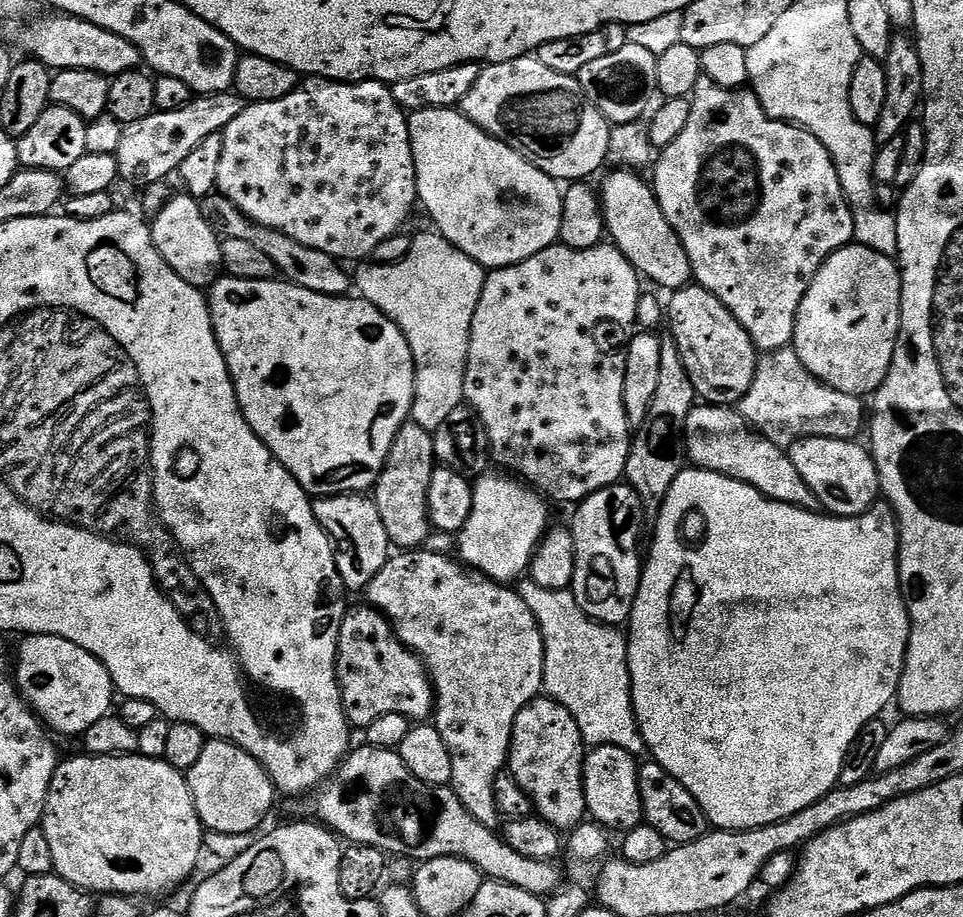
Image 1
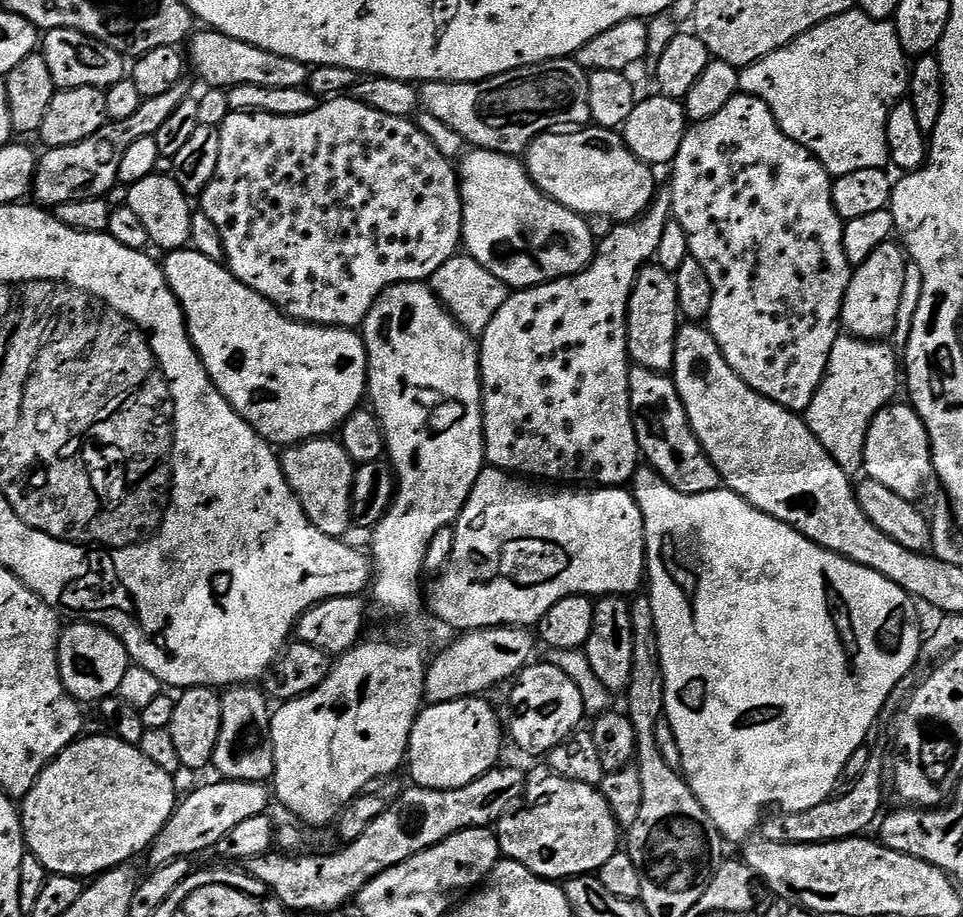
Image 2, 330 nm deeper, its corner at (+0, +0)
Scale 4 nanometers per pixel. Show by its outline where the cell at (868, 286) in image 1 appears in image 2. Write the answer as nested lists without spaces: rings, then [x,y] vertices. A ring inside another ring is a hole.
[[[889,242],[878,246],[866,262],[855,265],[840,311],[840,323],[845,333],[857,336],[859,340],[883,341],[888,338],[898,324],[899,298],[902,296],[907,264],[905,249],[899,243]]]

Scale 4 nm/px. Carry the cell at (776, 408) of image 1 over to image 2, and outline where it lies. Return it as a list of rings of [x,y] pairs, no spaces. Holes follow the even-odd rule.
[[[841,334],[834,342],[834,350],[830,350],[830,362],[826,366],[826,374],[810,402],[810,406],[802,413],[810,426],[814,438],[822,442],[822,446],[838,462],[843,472],[855,474],[859,468],[865,467],[864,451],[866,438],[870,430],[870,422],[893,403],[896,392],[896,372],[901,371],[902,364],[898,352],[879,340],[859,340],[851,334]]]

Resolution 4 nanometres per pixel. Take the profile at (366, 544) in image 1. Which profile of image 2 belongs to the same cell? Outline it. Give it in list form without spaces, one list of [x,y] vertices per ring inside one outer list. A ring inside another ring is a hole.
[[[317,438],[306,440],[303,444],[288,446],[283,449],[280,456],[280,464],[284,467],[284,477],[292,493],[298,498],[304,513],[322,530],[322,534],[339,538],[346,533],[348,527],[352,526],[352,473],[354,462],[346,454],[344,445],[336,438]]]

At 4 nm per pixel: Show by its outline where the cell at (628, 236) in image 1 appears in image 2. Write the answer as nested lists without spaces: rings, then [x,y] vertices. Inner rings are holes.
[[[584,126],[579,130],[553,130],[538,136],[528,145],[524,154],[528,175],[544,195],[566,206],[571,212],[587,217],[590,214],[610,214],[614,222],[637,220],[656,197],[658,185],[652,177],[653,169],[642,163],[624,145],[623,135],[611,128]]]

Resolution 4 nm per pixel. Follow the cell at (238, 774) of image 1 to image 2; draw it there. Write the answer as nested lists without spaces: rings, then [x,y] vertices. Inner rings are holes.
[[[237,684],[234,688],[223,689],[221,733],[211,761],[211,767],[217,768],[223,779],[262,784],[275,777],[272,749],[273,709],[268,708],[269,697],[261,689],[260,692],[252,684]]]

